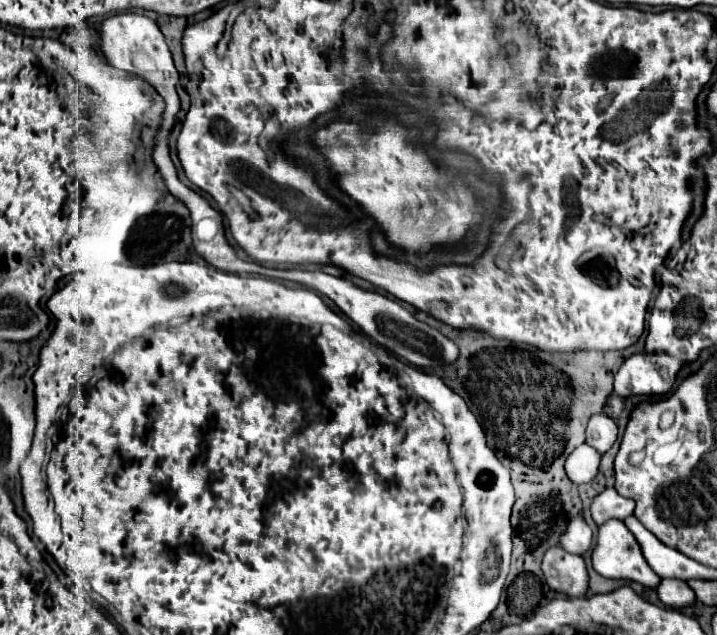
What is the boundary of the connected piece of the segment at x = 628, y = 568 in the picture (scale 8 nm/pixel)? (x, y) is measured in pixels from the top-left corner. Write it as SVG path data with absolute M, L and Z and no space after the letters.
M611 519L611 521L607 521L599 527L599 539L597 539L597 545L593 549L591 559L593 559L593 569L603 577L637 581L637 583L641 583L645 587L651 587L651 589L659 587L659 583L661 583L661 577L653 575L653 569L645 563L645 557L641 555L641 549L637 547L637 541L633 539L631 531L625 527L623 521Z

